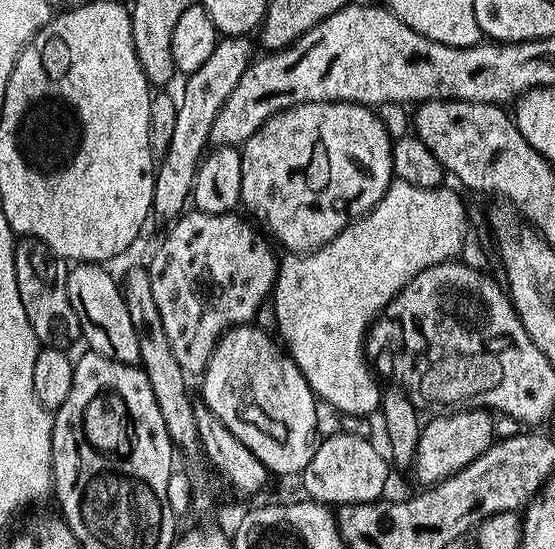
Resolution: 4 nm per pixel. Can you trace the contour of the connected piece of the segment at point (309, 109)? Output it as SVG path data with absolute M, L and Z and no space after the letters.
M320 100L318 104L296 104L294 108L287 108L284 112L277 112L275 115L269 117L269 121L255 134L251 134L251 138L241 148L241 165L243 166L241 204L243 208L246 208L244 211L278 245L281 243L283 247L289 248L285 250L293 254L308 254L313 249L321 248L327 242L331 242L347 225L364 216L366 212L371 211L383 198L383 194L388 190L390 184L393 183L395 179L393 175L393 163L391 162L393 140L391 139L391 135L389 136L388 130L385 129L384 122L373 112L376 111L364 104L348 104L347 102L339 102L338 100Z

